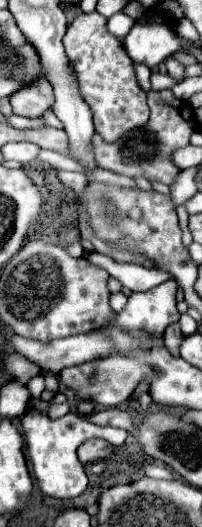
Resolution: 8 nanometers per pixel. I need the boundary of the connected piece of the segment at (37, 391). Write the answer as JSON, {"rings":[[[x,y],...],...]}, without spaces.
{"rings":[[[38,375],[29,380],[26,385],[30,392],[31,398],[40,399],[42,392],[45,390],[45,380],[42,375]]]}

